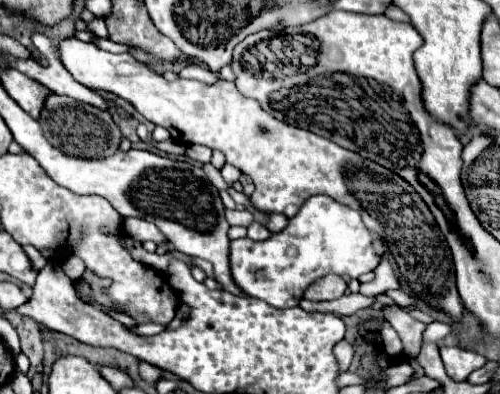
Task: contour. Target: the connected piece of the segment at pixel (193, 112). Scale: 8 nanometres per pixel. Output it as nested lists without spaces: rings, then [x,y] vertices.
[[[77,38],[63,40],[59,44],[59,54],[63,66],[83,86],[129,100],[139,114],[167,128],[175,140],[203,144],[223,152],[229,164],[251,176],[255,184],[251,204],[255,208],[291,218],[309,196],[327,194],[339,204],[359,210],[365,226],[387,242],[405,290],[431,308],[449,314],[453,320],[463,318],[463,304],[455,286],[453,256],[445,236],[423,198],[419,198],[409,182],[397,178],[397,174],[323,136],[275,120],[257,100],[245,98],[235,88],[235,82],[217,80],[215,84],[205,84],[185,78],[167,82],[131,54],[111,54]]]

